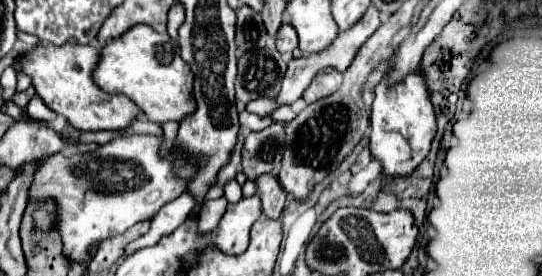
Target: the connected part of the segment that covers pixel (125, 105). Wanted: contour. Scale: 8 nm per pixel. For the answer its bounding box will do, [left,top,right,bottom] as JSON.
[16,44,140,132]

